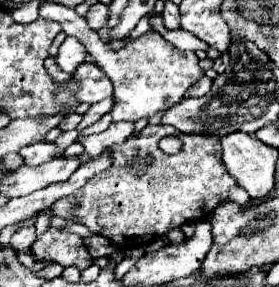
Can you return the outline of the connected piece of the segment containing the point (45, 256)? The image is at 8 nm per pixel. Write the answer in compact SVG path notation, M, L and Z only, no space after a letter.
M48 227L48 231L34 241L30 247L36 261L50 261L60 263L62 267L78 267L78 271L84 271L92 265L92 259L82 245L82 237L62 233L56 227Z

